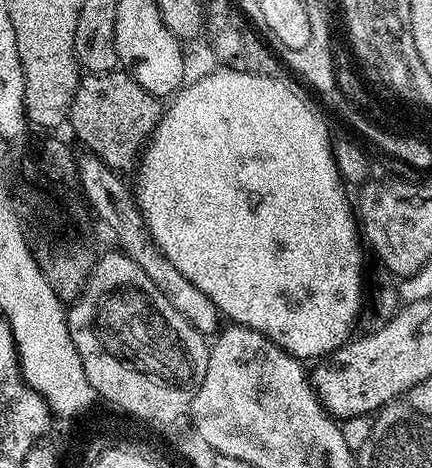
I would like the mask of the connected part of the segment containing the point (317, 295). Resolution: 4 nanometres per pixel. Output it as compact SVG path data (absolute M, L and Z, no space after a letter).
M216 69L220 70L213 74L204 74L193 82L191 79L187 85L176 91L171 101L163 107L160 123L154 128L152 137L148 139L138 159L134 194L138 199L145 226L165 258L182 272L182 276L190 284L196 285L210 298L229 323L262 332L262 336L266 336L286 353L298 359L323 359L353 337L352 325L360 314L360 305L363 302L365 305L366 302L366 290L363 290L365 247L362 245L362 234L358 229L353 203L352 206L348 203L348 194L344 191L346 183L340 177L336 162L332 159L333 139L328 139L328 130L320 123L319 116L286 83L275 82L274 79L267 78L269 75L264 72Z

